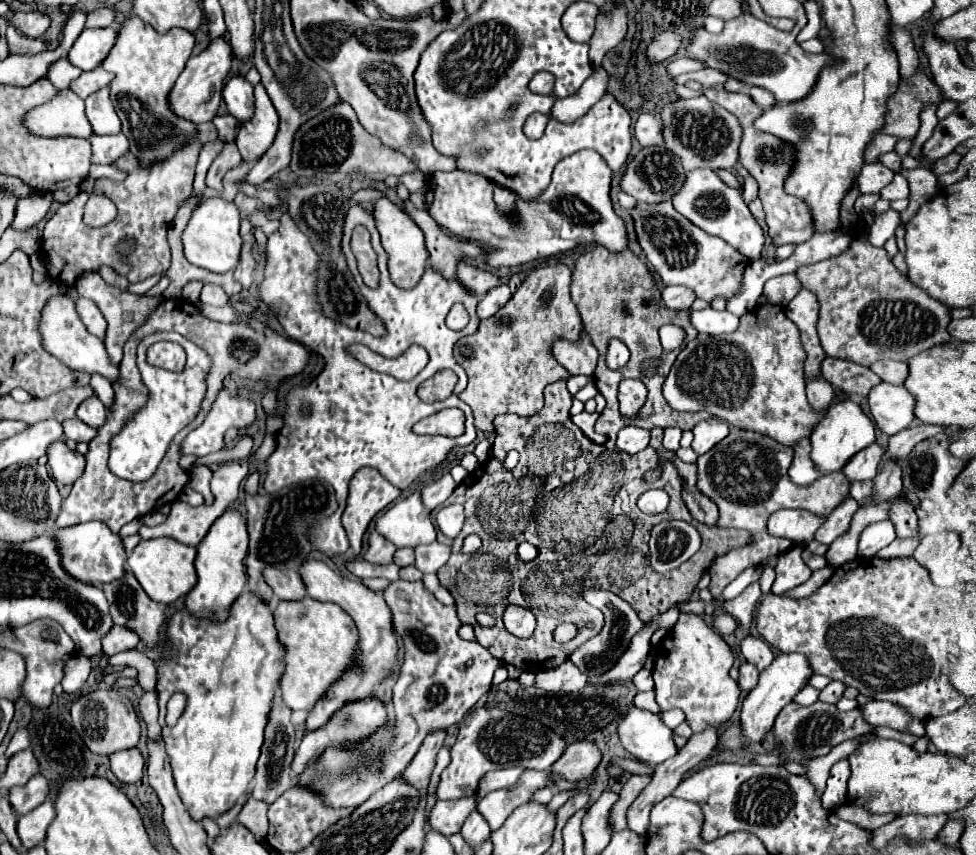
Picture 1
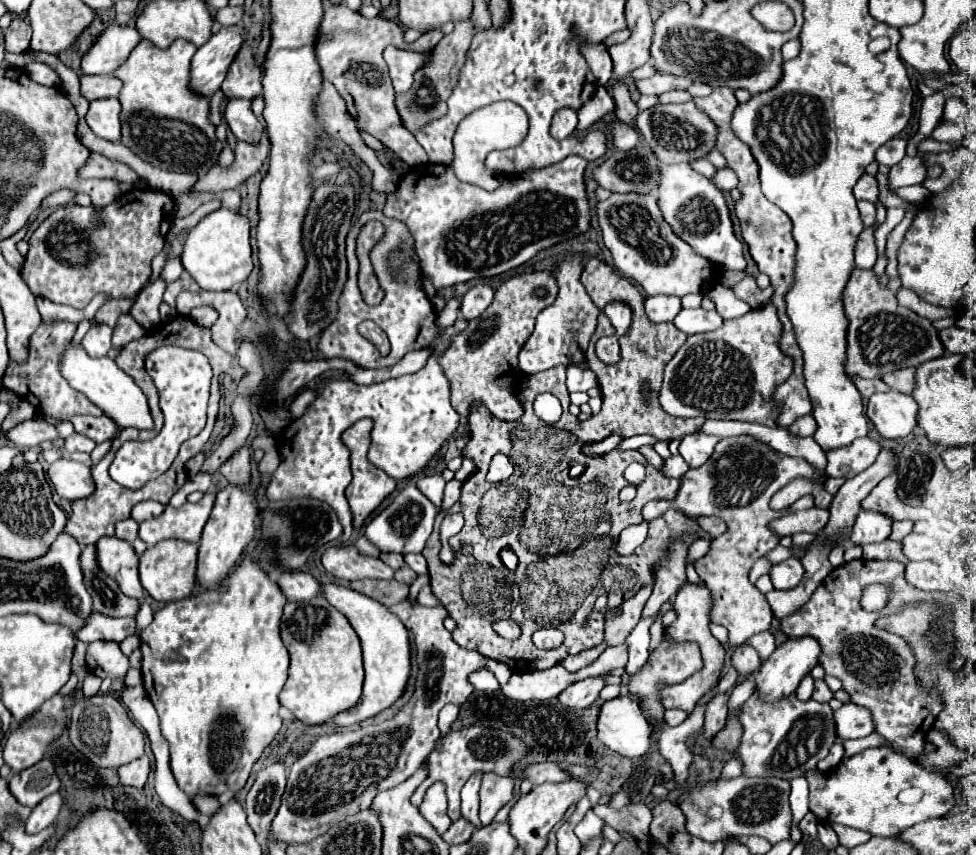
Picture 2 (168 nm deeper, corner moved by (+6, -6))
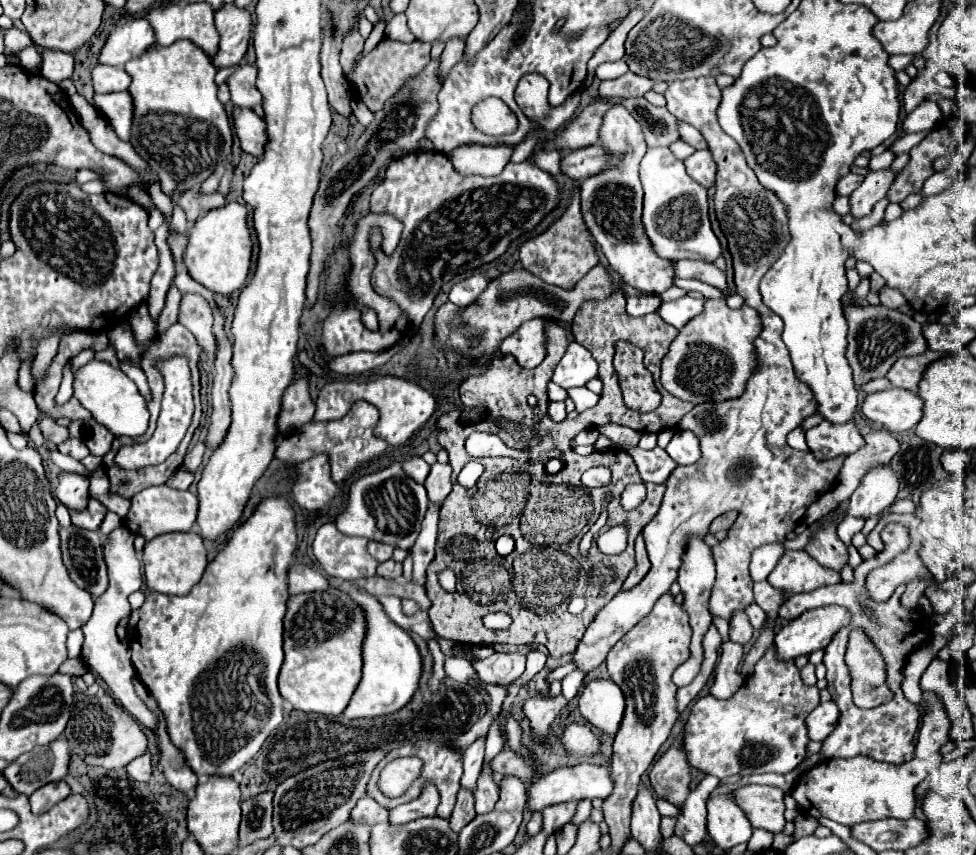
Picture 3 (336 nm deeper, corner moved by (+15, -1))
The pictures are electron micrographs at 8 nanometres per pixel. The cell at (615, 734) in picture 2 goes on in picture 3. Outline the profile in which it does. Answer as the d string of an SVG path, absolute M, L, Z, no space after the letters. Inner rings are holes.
M592 680L580 692L580 714L608 736L616 736L624 718L624 706L624 694L612 680Z

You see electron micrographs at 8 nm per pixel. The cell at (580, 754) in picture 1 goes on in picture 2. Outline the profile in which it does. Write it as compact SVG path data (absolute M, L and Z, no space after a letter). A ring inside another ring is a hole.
M533 763L523 773L525 773L525 779L529 779L533 785L541 785L541 783L547 783L547 781L559 783L559 781L571 777L569 773L565 773L559 767L559 763Z

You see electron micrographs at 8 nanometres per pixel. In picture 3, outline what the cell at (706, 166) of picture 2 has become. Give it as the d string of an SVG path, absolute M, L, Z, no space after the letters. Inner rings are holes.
M678 140L676 144L672 144L670 150L672 150L672 154L674 154L678 160L686 160L688 156L694 154L694 148L692 148L690 144L686 144L684 140Z

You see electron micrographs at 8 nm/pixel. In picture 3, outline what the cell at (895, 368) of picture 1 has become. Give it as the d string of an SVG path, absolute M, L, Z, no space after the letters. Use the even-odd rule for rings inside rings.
M926 350L924 354L918 356L910 356L910 358L900 358L896 360L896 364L888 370L886 378L892 382L892 386L896 388L904 388L904 390L912 390L916 392L918 382L922 378L922 372L926 368L926 364L934 362L936 358L942 358L944 352L932 352Z

